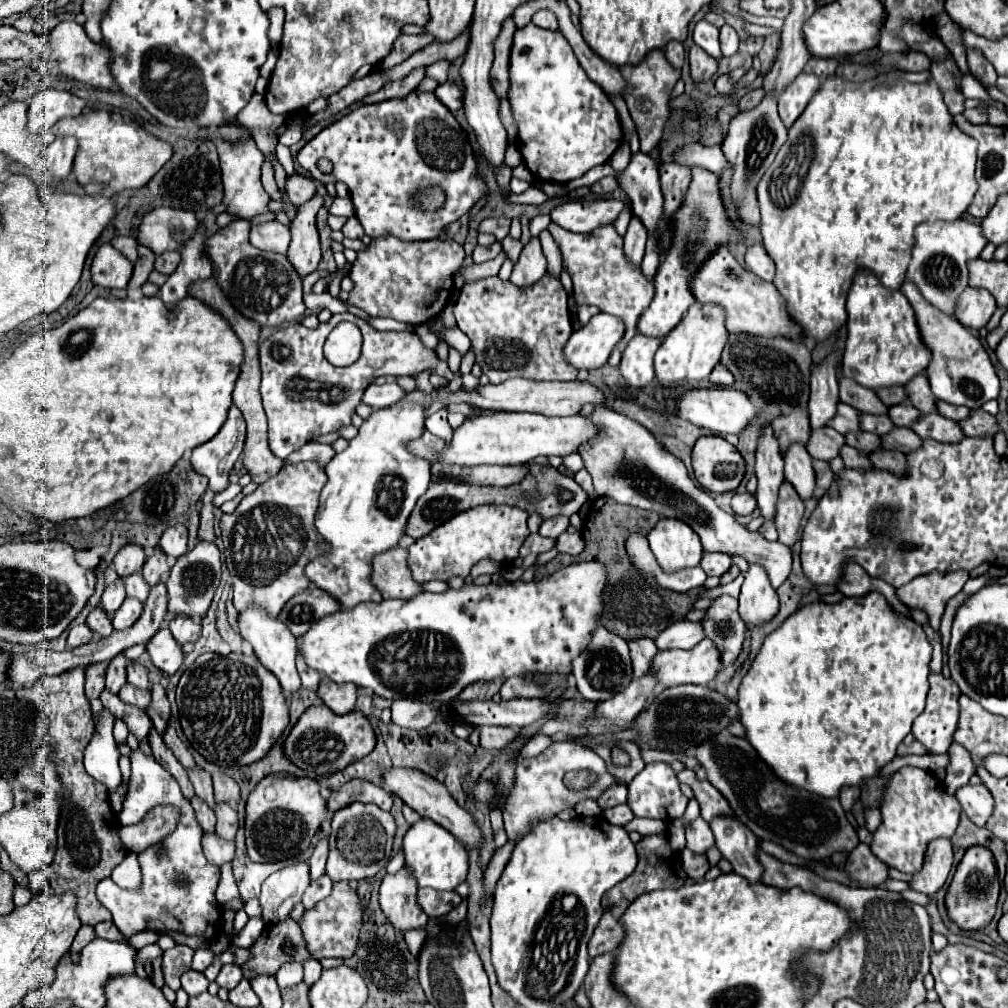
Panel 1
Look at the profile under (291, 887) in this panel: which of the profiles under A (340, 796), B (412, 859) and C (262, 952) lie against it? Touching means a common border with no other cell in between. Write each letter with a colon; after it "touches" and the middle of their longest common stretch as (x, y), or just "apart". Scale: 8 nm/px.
A: apart
B: apart
C: touches (278, 920)

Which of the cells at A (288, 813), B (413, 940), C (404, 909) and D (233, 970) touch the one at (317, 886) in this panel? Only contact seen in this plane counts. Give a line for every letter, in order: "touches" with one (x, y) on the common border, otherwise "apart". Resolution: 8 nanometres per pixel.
A: apart
B: apart
C: apart
D: apart

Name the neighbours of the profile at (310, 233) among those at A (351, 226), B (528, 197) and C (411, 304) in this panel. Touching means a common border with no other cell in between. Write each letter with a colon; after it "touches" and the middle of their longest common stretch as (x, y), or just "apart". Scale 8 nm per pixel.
A: apart
B: apart
C: apart

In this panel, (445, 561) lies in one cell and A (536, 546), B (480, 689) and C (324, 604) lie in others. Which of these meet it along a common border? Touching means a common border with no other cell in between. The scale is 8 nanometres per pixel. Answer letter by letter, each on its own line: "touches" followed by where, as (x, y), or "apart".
A: touches (522, 544)
B: apart
C: apart

